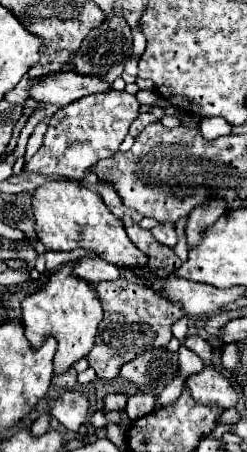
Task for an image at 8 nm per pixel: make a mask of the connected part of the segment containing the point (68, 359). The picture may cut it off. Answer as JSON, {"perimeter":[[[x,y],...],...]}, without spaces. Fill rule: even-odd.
{"perimeter":[[[63,264],[51,278],[43,280],[43,288],[37,294],[25,296],[23,304],[23,328],[25,336],[33,350],[41,348],[47,338],[57,340],[57,356],[55,356],[55,374],[67,372],[77,360],[85,358],[97,334],[97,324],[103,318],[101,302],[97,302],[95,292],[85,280],[71,276],[71,264]]]}

